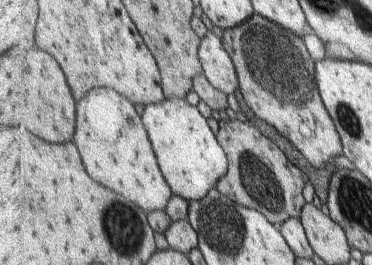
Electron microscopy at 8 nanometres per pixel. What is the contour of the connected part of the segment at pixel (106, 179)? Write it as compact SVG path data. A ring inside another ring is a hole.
M103 88L89 92L79 102L77 112L75 144L81 148L81 158L85 160L93 180L123 194L135 204L141 204L146 213L165 211L174 192L160 169L141 108L120 92Z

